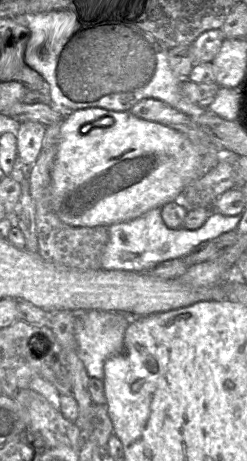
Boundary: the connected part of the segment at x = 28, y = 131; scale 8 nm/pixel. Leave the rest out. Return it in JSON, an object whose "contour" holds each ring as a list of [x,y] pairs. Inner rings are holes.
{"contour":[[[22,121],[16,133],[17,156],[32,166],[43,147],[47,127],[38,121]]]}

